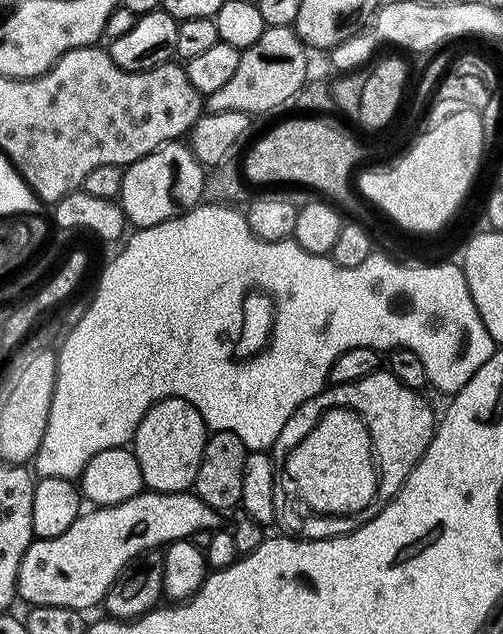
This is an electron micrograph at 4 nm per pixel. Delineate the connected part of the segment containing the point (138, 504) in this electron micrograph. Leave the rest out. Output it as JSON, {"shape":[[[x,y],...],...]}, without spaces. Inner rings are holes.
{"shape":[[[146,485],[139,493],[131,493],[131,497],[115,501],[115,505],[82,510],[80,517],[62,535],[34,542],[27,557],[24,582],[28,590],[30,587],[38,595],[41,603],[96,604],[104,600],[113,582],[142,556],[152,556],[177,539],[191,539],[192,534],[199,530],[211,530],[214,533],[232,532],[233,519],[229,516],[229,510],[224,503],[207,501],[207,497],[203,497],[203,493],[193,487],[163,489]]]}

